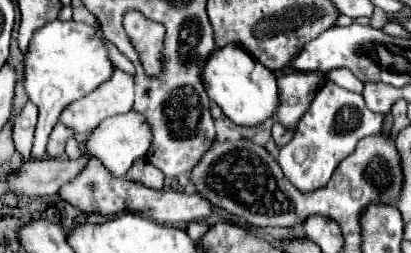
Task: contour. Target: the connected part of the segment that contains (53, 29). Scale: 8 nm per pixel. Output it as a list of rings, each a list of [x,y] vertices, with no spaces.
[[[49,21],[41,29],[33,33],[29,41],[27,53],[23,55],[23,89],[39,107],[39,123],[35,129],[35,143],[31,153],[41,159],[47,147],[47,137],[53,125],[59,121],[59,113],[69,103],[89,95],[97,89],[109,75],[113,73],[113,65],[107,59],[107,49],[101,39],[95,37],[95,27],[77,21]]]

